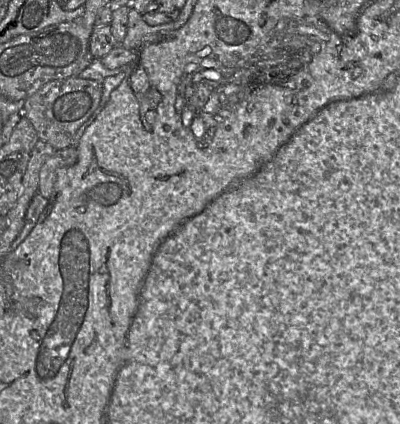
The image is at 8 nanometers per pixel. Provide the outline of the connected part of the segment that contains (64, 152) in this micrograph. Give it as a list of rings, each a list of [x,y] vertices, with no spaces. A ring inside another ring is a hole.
[[[71,146],[61,150],[50,157],[42,166],[39,174],[38,193],[49,199],[53,193],[59,174],[74,165],[78,158],[77,147]]]

